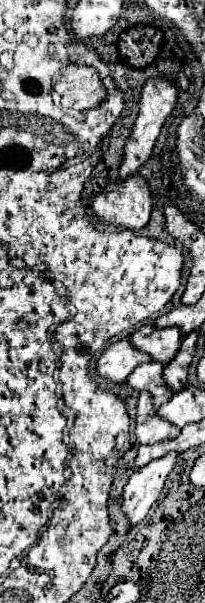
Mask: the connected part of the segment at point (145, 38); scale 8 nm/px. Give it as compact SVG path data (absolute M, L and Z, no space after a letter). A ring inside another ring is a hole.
M131 26L119 36L119 60L131 68L145 68L155 60L161 44L161 30L153 26Z

